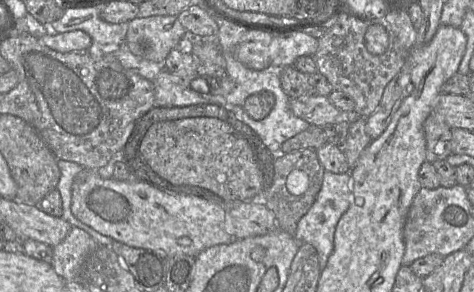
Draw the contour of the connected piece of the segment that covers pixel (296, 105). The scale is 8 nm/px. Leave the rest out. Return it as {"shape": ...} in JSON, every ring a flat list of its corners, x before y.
{"shape":[[312,95,306,98,290,98,290,109,295,116,307,121,310,125,319,127,339,120,343,116,328,96]]}

